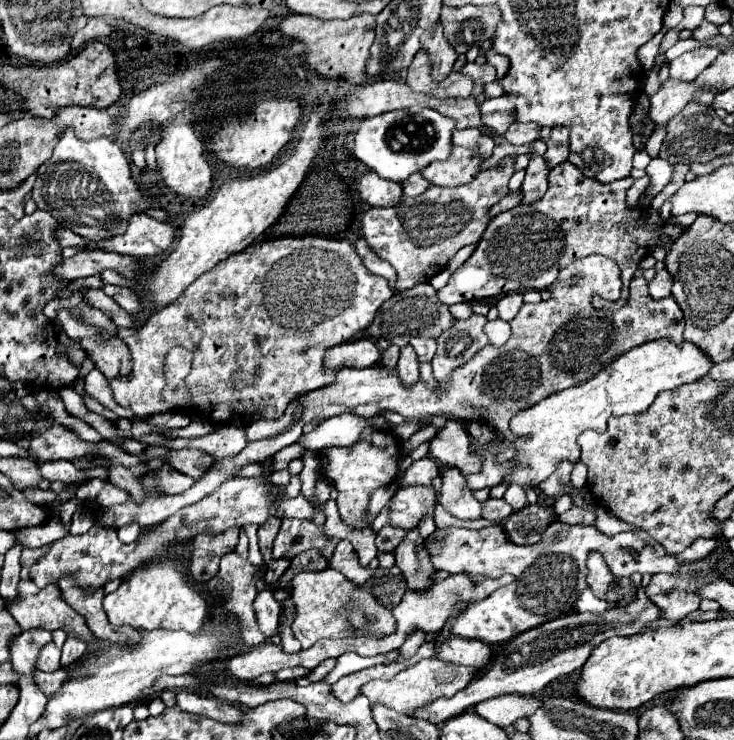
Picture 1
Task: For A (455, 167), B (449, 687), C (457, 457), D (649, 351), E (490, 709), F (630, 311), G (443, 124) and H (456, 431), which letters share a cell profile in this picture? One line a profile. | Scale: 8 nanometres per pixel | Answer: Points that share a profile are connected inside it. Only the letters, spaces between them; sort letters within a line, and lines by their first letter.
A
B
C H
D
E
F
G

